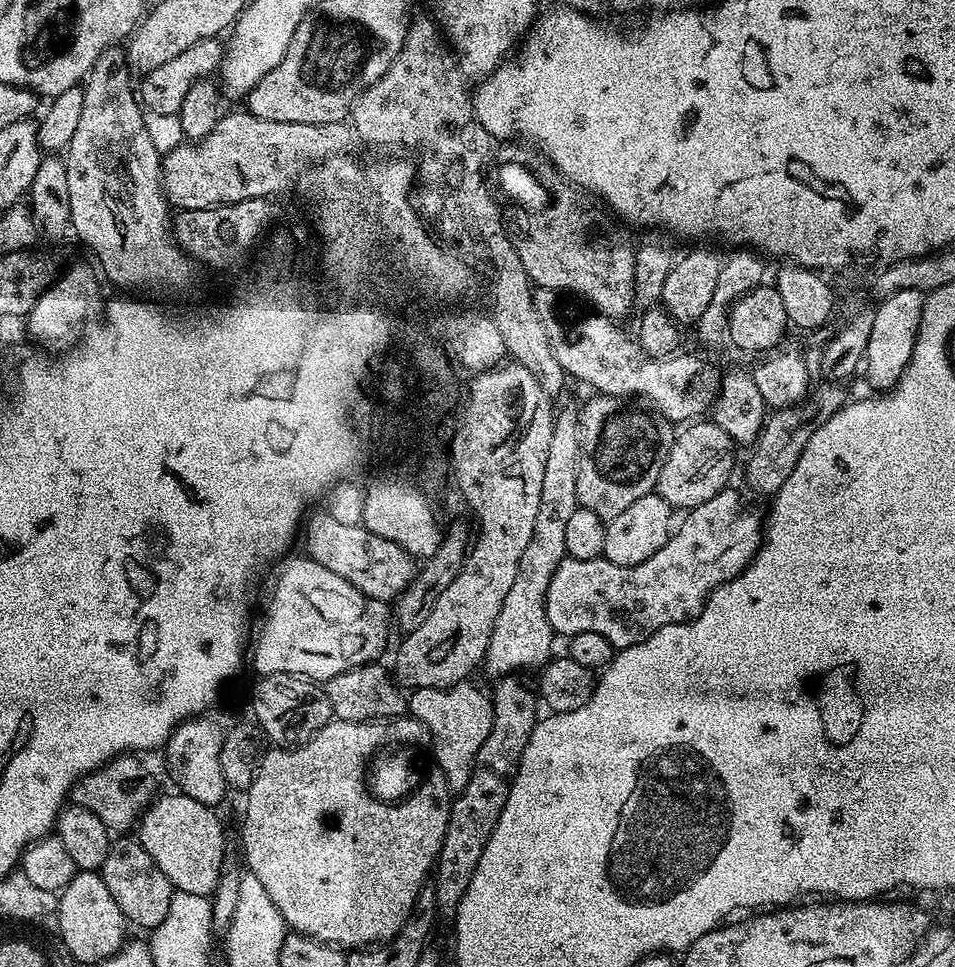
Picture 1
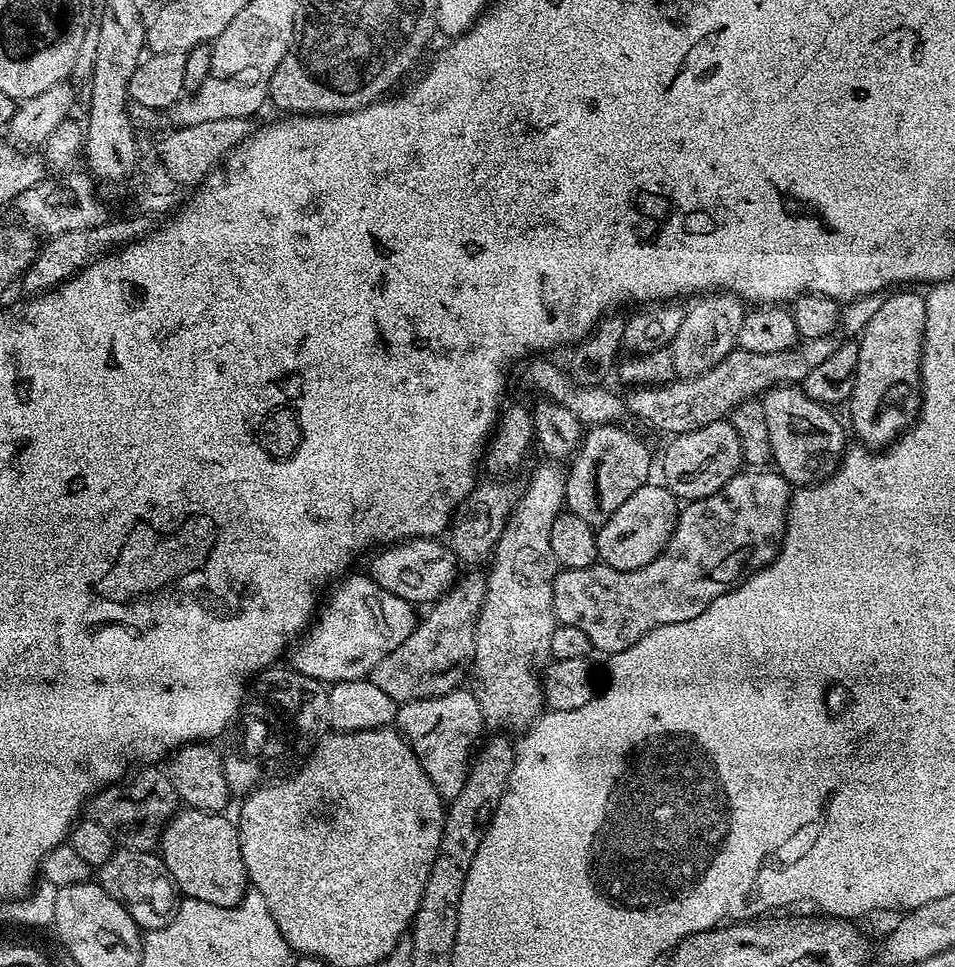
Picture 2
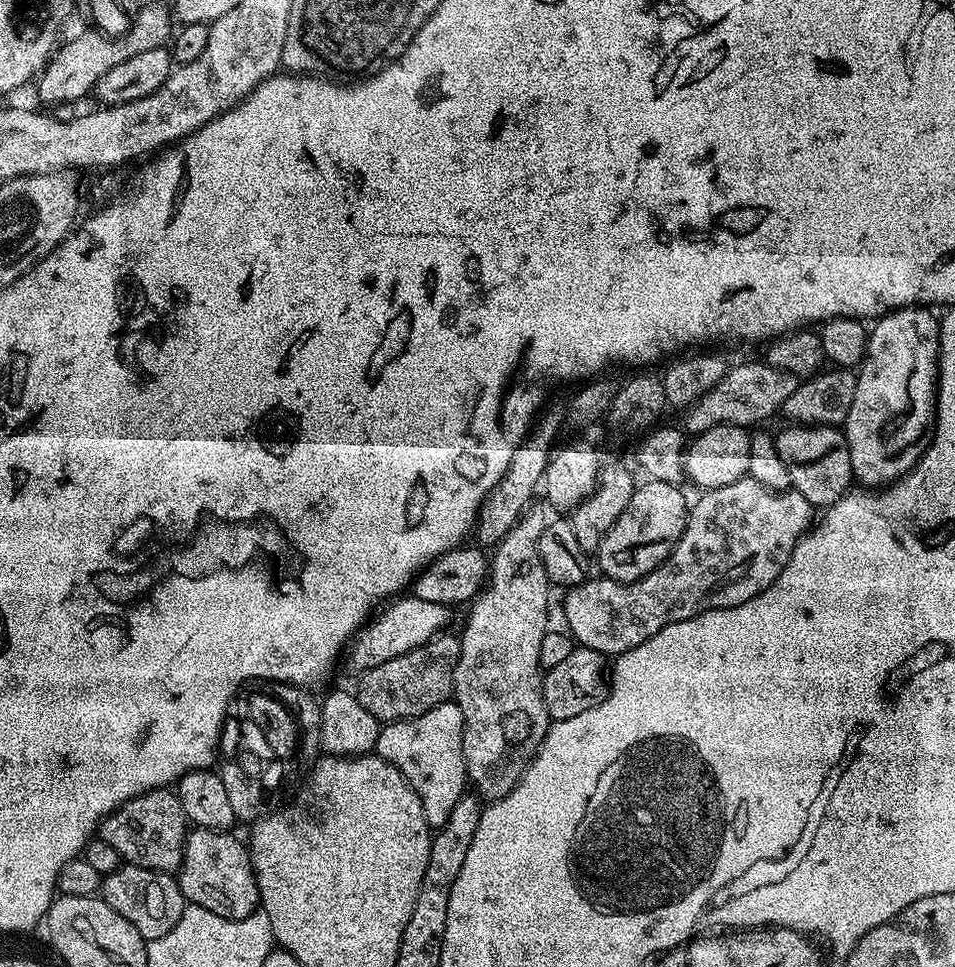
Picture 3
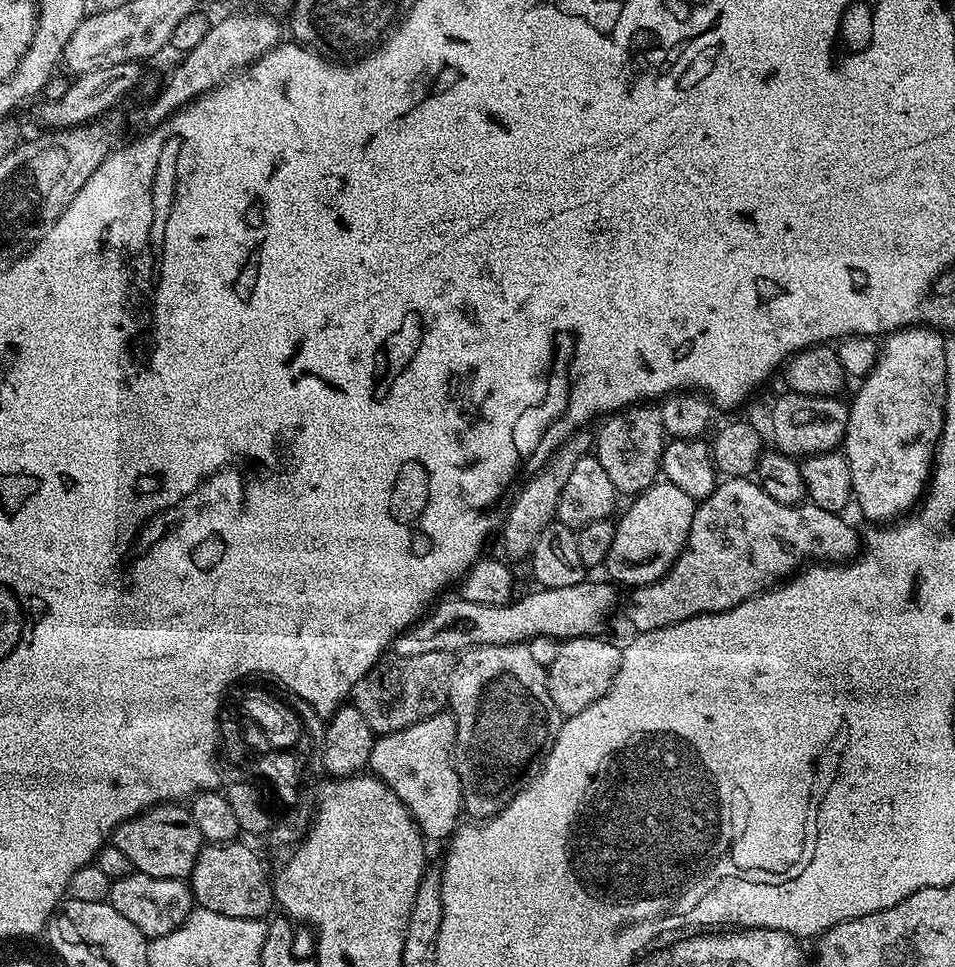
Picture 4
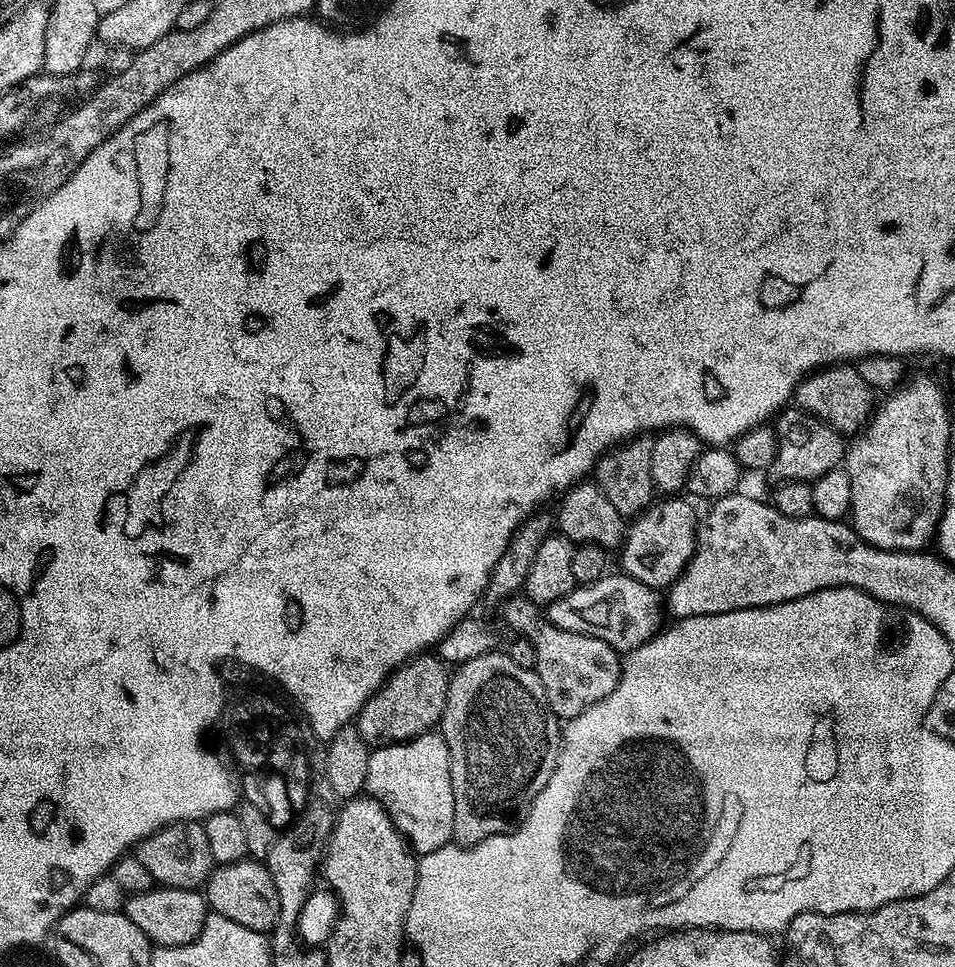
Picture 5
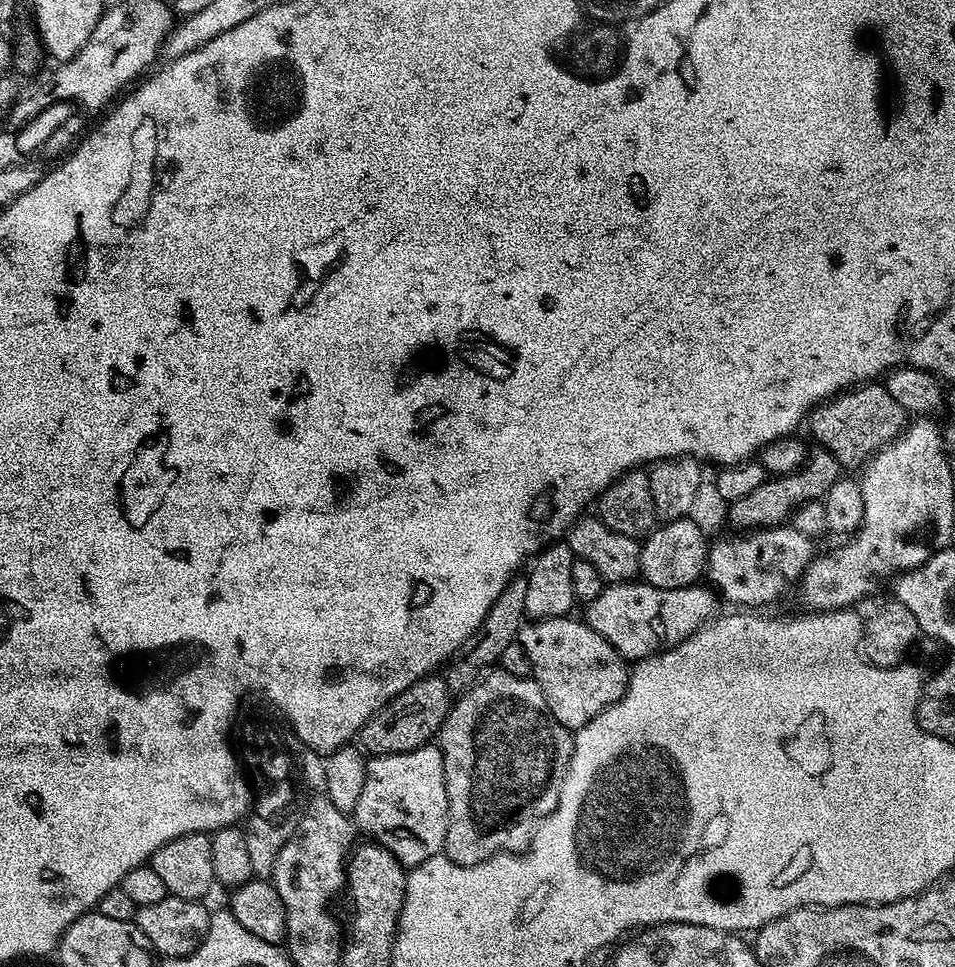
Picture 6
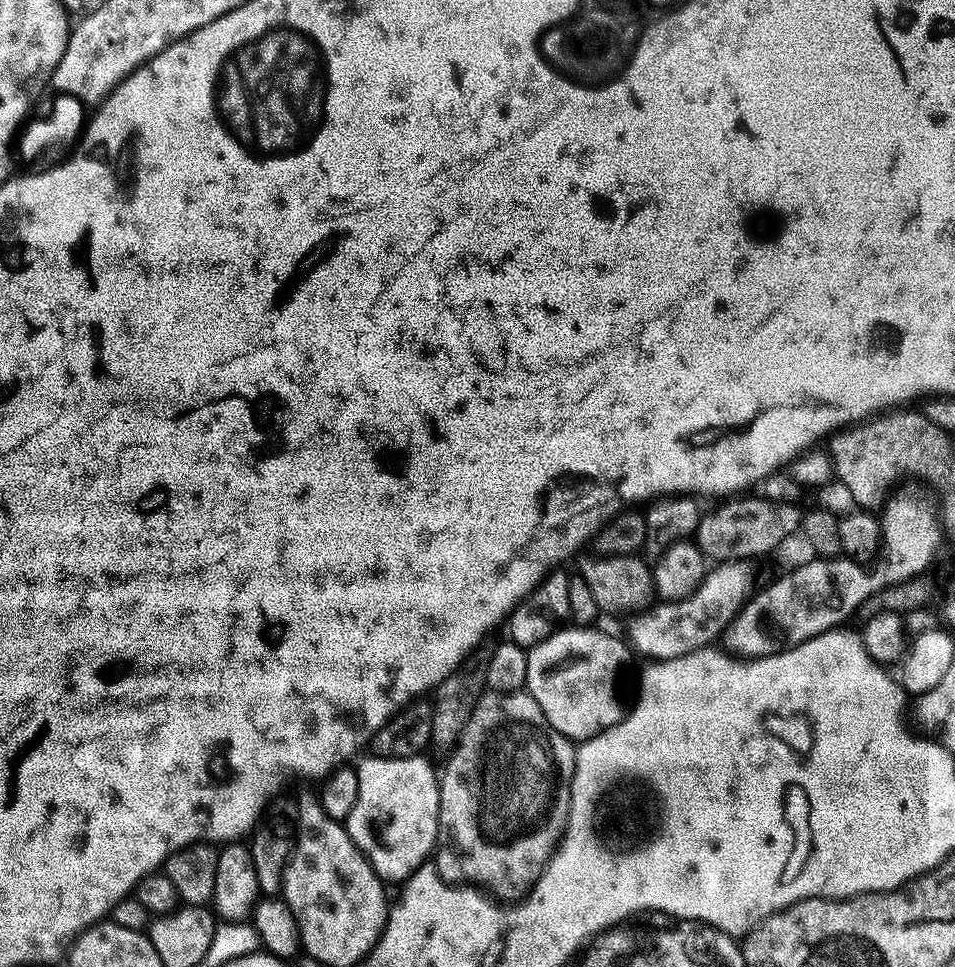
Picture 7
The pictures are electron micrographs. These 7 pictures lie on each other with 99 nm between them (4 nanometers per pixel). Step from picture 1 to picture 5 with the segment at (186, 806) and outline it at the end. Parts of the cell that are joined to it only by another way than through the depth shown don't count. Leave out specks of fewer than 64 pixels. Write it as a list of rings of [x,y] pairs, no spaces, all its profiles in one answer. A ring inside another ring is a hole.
[[[251,858],[213,867],[206,885],[206,899],[215,915],[230,918],[230,922],[238,922],[238,926],[246,926],[246,930],[271,933],[280,917],[278,890],[274,878],[270,878],[268,865]]]

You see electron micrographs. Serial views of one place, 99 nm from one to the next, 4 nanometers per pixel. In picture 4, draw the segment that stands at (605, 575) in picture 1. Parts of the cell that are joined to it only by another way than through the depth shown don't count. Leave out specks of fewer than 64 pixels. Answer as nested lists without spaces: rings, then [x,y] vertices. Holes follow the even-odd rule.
[[[728,478],[723,482],[717,483],[716,488],[708,497],[699,501],[696,505],[696,513],[690,522],[690,534],[686,546],[680,552],[680,556],[672,564],[671,570],[661,580],[655,580],[652,584],[641,584],[635,589],[636,592],[628,600],[628,620],[636,627],[637,633],[653,632],[659,628],[665,628],[671,624],[677,624],[683,620],[689,620],[695,616],[702,616],[705,612],[728,613],[732,608],[739,608],[747,600],[752,600],[762,592],[767,592],[787,581],[793,574],[801,571],[809,562],[847,562],[857,555],[862,548],[861,533],[856,533],[850,525],[844,521],[843,515],[827,512],[811,502],[801,502],[799,504],[783,504],[774,502],[770,494],[766,494],[759,483],[752,478]]]

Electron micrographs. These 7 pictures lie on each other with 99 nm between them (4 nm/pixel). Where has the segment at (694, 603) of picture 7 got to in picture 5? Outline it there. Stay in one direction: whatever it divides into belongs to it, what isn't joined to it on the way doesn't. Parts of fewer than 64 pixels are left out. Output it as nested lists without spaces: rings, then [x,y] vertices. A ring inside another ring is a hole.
[[[605,574],[598,582],[582,584],[568,596],[547,605],[551,624],[574,634],[597,636],[618,654],[633,652],[638,646],[653,640],[665,627],[665,609],[659,591],[623,574]]]

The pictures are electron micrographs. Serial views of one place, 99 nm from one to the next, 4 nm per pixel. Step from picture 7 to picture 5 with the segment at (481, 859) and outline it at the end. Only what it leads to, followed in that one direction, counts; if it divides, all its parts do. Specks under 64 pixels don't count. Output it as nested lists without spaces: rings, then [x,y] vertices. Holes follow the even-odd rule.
[[[493,650],[473,660],[467,660],[459,665],[448,677],[448,697],[444,707],[444,717],[440,719],[438,731],[443,736],[446,746],[450,750],[450,778],[454,786],[454,826],[452,827],[452,840],[461,846],[477,844],[491,836],[500,836],[503,832],[511,832],[519,825],[522,817],[532,807],[532,802],[550,782],[550,778],[556,769],[556,763],[560,757],[560,741],[562,739],[562,721],[559,716],[552,713],[548,705],[546,690],[542,682],[537,678],[531,667],[523,668],[516,660],[503,656],[499,650]]]

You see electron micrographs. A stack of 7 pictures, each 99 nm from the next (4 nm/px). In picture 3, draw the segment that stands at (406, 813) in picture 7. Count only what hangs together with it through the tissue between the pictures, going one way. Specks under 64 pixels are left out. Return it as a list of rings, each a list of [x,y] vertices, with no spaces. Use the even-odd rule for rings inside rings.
[[[455,702],[439,704],[430,710],[426,710],[420,716],[412,716],[408,720],[393,720],[385,723],[378,734],[378,742],[374,749],[375,755],[391,761],[396,769],[407,778],[410,786],[418,794],[418,798],[422,802],[429,825],[436,830],[443,826],[446,818],[450,818],[454,806],[460,801],[461,796],[465,795],[466,788],[464,788],[464,784],[469,783],[462,748],[463,741],[464,714]]]

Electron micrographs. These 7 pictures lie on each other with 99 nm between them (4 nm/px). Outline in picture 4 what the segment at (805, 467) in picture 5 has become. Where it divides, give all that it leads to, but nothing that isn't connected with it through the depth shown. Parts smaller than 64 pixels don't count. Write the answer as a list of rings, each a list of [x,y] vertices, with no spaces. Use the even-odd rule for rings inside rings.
[[[791,390],[776,400],[772,408],[772,440],[775,451],[793,458],[835,452],[843,445],[847,432],[849,405],[835,396],[800,396]]]

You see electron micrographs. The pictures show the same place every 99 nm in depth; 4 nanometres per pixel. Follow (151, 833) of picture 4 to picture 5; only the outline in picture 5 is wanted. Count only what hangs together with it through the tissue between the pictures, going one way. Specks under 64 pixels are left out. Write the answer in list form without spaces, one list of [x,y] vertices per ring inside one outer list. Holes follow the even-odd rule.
[[[183,820],[159,828],[157,832],[150,834],[136,845],[134,854],[138,862],[142,862],[146,870],[150,870],[153,881],[165,888],[203,889],[214,867],[206,830],[203,823],[194,820]]]

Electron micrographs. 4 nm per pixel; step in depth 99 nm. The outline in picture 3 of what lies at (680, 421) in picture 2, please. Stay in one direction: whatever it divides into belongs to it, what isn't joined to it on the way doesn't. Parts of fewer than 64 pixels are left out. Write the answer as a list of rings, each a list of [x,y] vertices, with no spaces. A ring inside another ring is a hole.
[[[752,360],[749,364],[733,363],[723,378],[683,413],[683,431],[699,434],[719,424],[751,429],[753,426],[763,425],[760,423],[770,419],[775,412],[779,413],[786,398],[794,394],[798,377],[795,372],[787,372],[785,368],[777,368],[774,364],[757,360]]]

